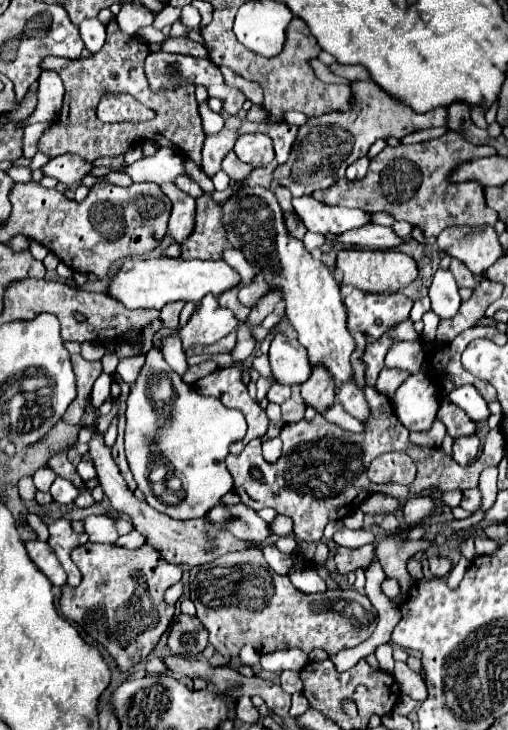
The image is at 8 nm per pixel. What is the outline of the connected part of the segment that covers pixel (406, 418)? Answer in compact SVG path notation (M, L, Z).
M412 376L390 398L398 420L412 432L430 430L440 408L432 376Z

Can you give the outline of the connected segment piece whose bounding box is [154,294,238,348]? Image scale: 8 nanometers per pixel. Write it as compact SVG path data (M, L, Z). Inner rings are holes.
M208 294L208 298L202 298L198 304L198 310L192 314L190 322L184 328L178 330L160 330L154 336L154 346L160 348L160 338L170 336L174 332L180 334L184 348L192 344L214 344L226 334L230 334L238 326L238 318L232 314L232 310L224 308L220 310L216 296Z

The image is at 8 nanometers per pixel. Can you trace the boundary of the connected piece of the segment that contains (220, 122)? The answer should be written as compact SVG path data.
M207 100L200 104L198 110L200 116L202 116L202 124L204 124L206 136L210 136L210 134L214 134L214 132L220 132L220 128L224 128L224 116L212 112Z

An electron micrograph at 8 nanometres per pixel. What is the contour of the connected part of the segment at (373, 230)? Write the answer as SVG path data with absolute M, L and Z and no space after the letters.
M366 224L362 228L352 228L348 232L336 236L334 240L322 244L320 252L328 254L328 252L332 252L332 248L336 244L360 246L360 248L368 248L368 250L390 250L390 248L398 246L400 242L402 242L402 238L398 238L392 228L376 226L376 224Z

